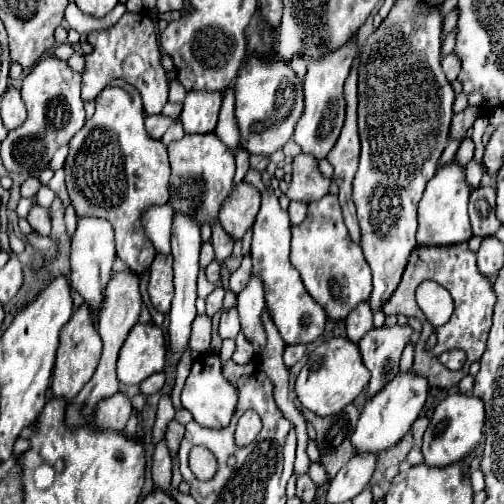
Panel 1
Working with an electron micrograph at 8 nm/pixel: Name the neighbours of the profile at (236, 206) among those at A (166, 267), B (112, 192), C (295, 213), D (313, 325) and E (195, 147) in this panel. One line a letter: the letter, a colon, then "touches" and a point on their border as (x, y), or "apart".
A: apart
B: apart
C: apart
D: touches (260, 198)
E: touches (223, 203)

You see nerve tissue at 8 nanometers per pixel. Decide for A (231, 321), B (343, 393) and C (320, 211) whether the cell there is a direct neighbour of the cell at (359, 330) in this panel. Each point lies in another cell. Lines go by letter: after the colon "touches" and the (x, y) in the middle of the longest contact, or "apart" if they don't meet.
A: apart
B: touches (350, 341)
C: touches (354, 308)

